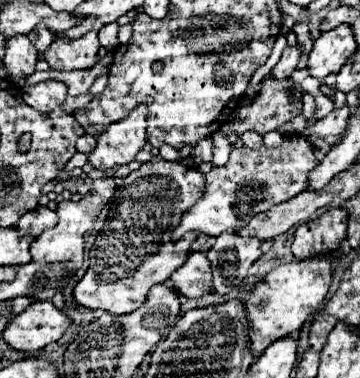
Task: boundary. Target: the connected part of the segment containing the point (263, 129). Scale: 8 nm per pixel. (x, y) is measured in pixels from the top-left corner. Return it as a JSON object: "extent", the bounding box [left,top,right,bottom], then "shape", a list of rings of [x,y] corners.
{"extent":[221,77,301,135],"shape":[[[267,77],[265,81],[261,81],[261,85],[263,89],[259,97],[255,97],[251,105],[243,107],[237,113],[237,119],[225,121],[221,125],[221,131],[225,135],[229,133],[243,135],[245,131],[257,131],[265,135],[269,131],[277,131],[283,123],[301,113],[301,103],[293,103],[291,93],[287,91],[291,79],[271,81],[271,77]]]}

